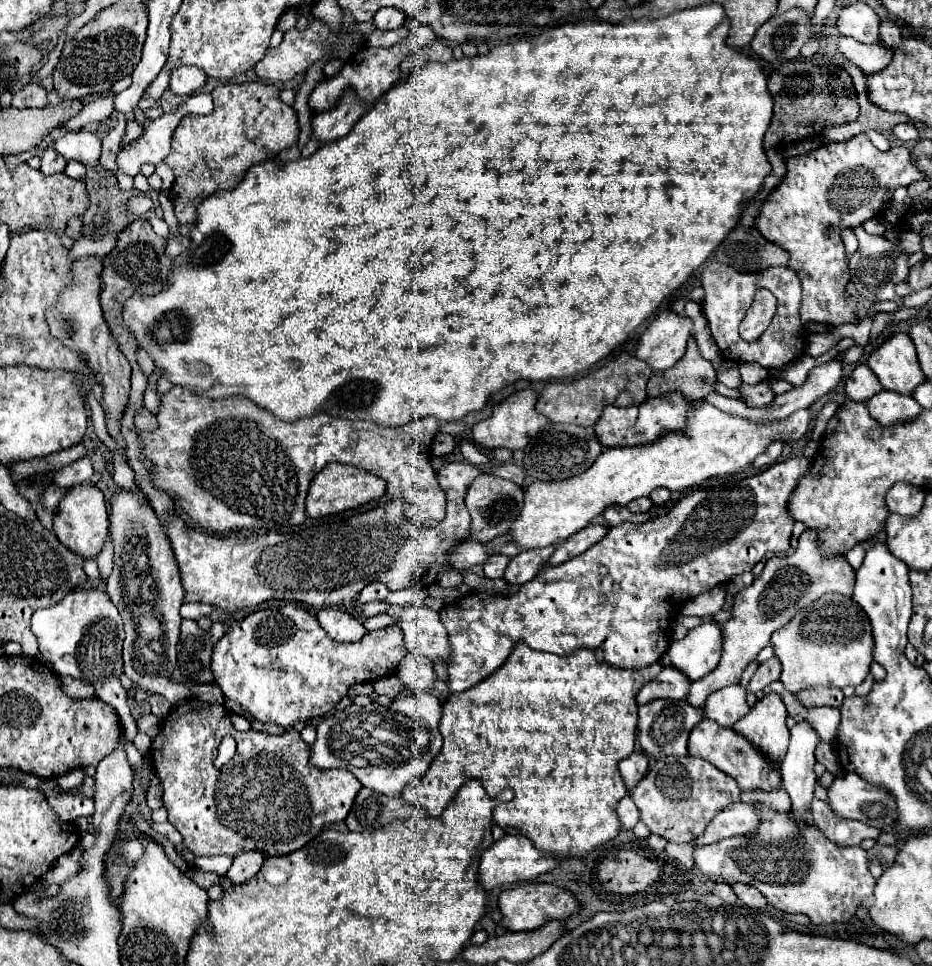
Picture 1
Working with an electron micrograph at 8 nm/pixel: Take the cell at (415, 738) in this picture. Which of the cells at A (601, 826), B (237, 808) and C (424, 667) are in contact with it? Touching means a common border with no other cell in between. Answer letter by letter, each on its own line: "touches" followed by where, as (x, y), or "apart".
A: touches (437, 753)
B: touches (333, 768)
C: touches (419, 693)

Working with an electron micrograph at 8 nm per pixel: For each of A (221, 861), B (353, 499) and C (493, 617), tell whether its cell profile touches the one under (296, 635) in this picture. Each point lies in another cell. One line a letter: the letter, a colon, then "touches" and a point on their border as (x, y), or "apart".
A: apart
B: apart
C: touches (402, 635)

